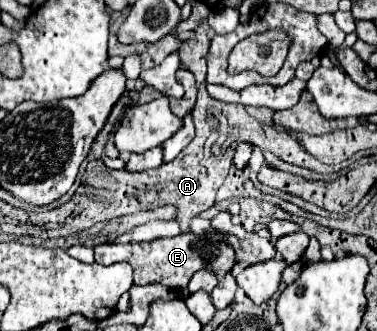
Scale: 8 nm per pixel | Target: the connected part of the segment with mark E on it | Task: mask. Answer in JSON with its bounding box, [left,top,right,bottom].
[94,231,234,289]

